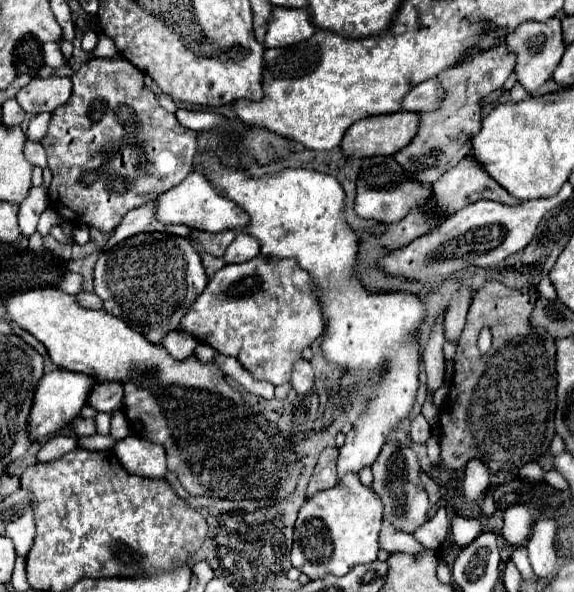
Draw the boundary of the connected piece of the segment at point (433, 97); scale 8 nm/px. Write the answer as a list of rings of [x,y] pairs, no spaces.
[[[427,79],[415,85],[401,101],[401,111],[433,111],[437,109],[443,91],[435,79]]]

